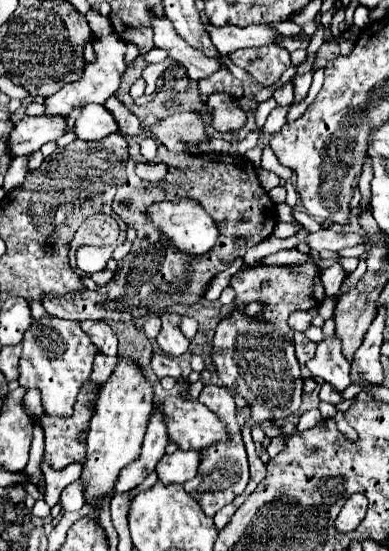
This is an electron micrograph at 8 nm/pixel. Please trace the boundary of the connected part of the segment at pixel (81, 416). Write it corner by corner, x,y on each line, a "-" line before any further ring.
87,381
77,397
75,411
71,417
49,417
41,415
39,421
45,429
45,463
49,463
53,469
63,469
73,461
85,461
85,445
79,443
81,431
87,429
91,411
89,405
95,403
97,385
93,381

